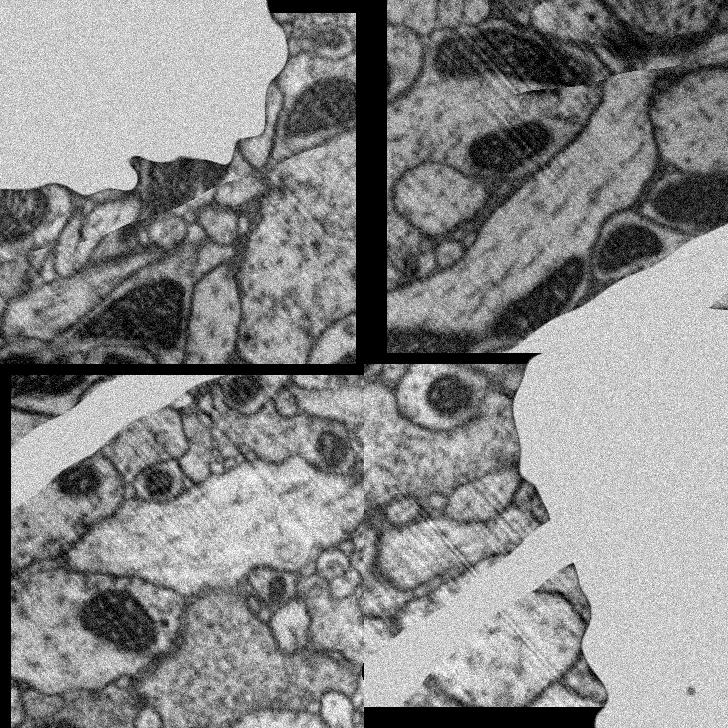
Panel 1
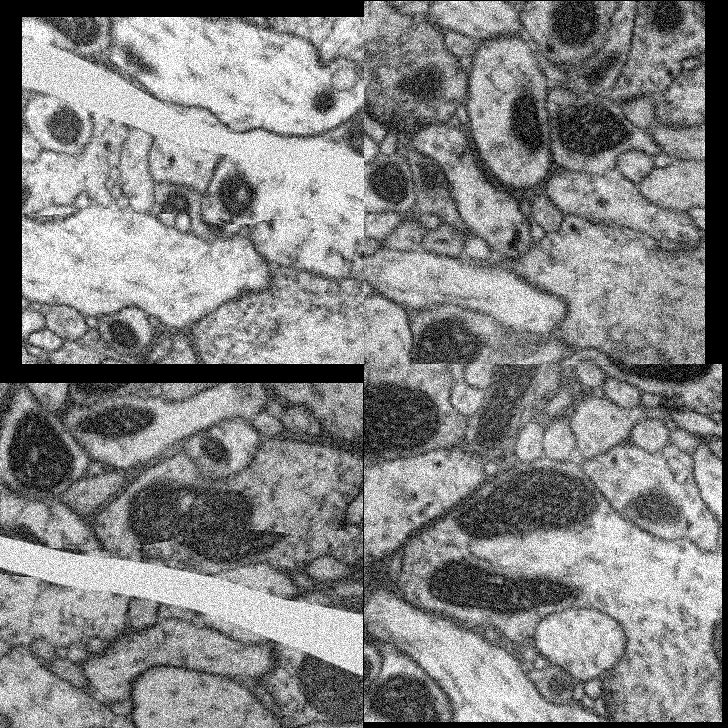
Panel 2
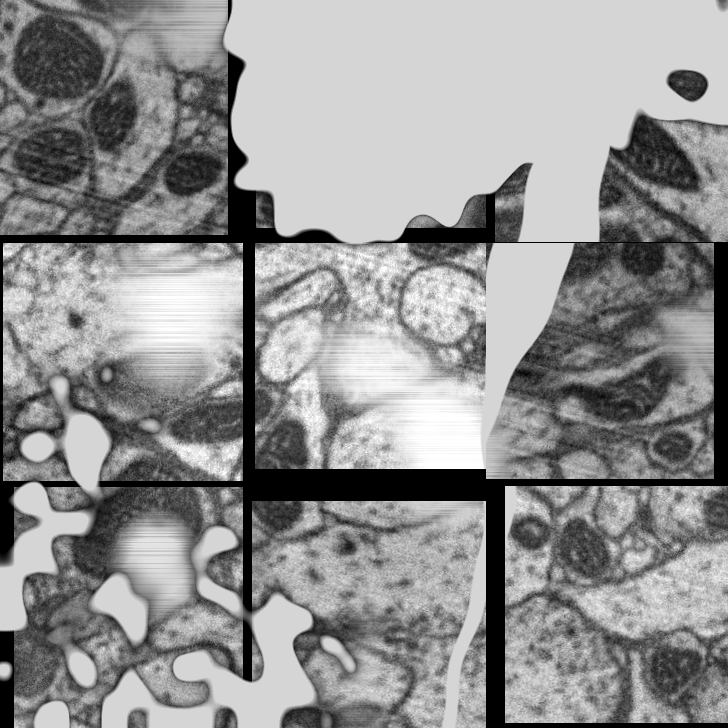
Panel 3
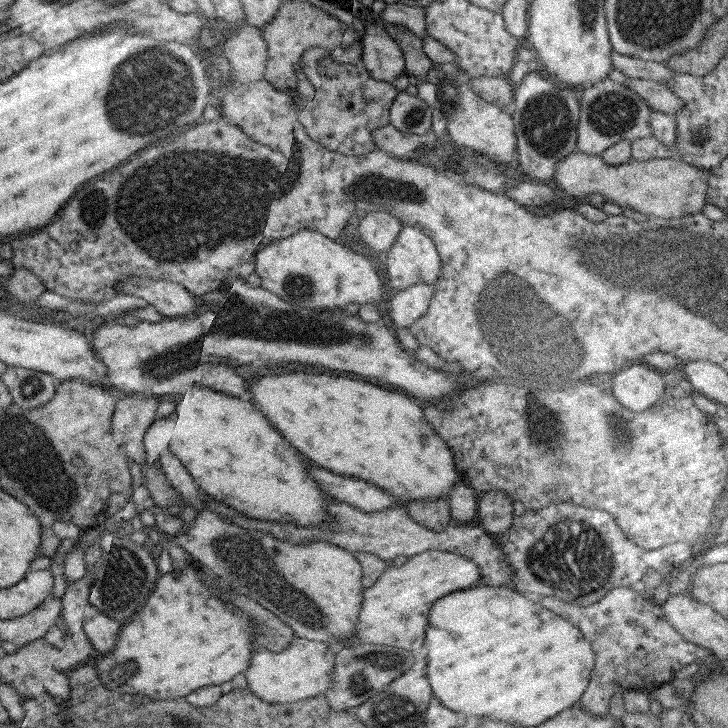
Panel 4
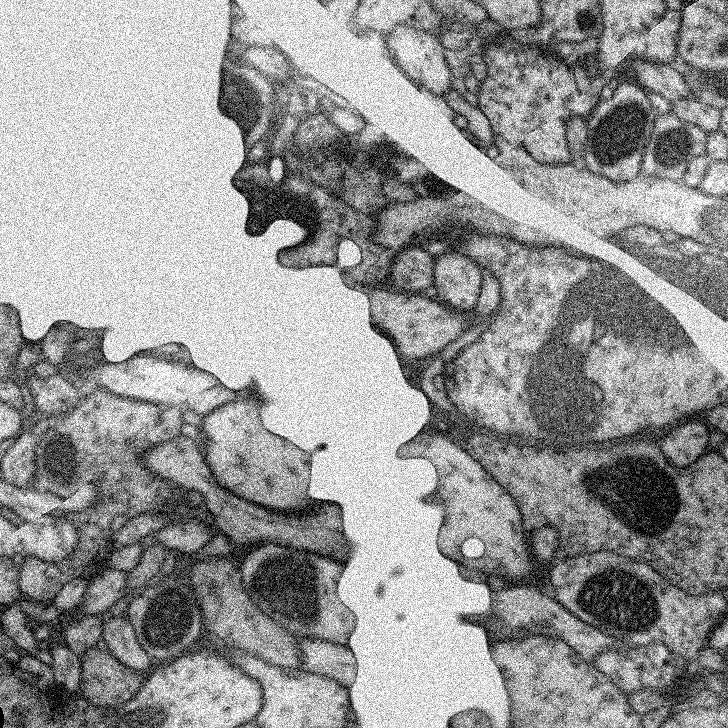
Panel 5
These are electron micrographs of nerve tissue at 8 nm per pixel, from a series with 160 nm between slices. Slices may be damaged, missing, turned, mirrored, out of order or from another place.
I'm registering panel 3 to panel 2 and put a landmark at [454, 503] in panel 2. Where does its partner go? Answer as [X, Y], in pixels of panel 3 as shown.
[637, 176]

